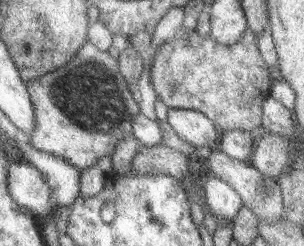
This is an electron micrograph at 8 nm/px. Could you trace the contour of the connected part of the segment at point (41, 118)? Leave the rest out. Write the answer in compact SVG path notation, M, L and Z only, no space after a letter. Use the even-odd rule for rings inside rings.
M86 39L66 65L26 83L36 114L30 145L85 171L102 157L111 156L117 143L135 137L132 117L141 109L118 65L118 59Z

